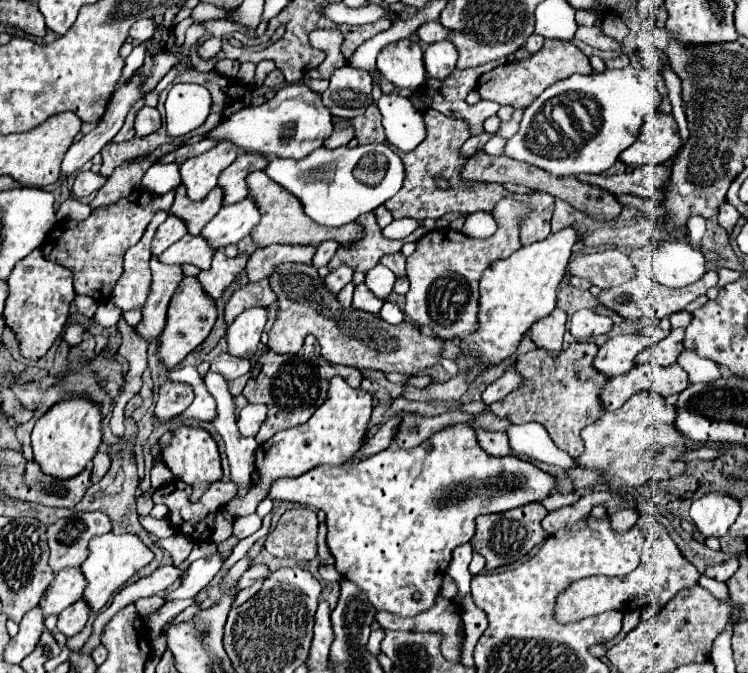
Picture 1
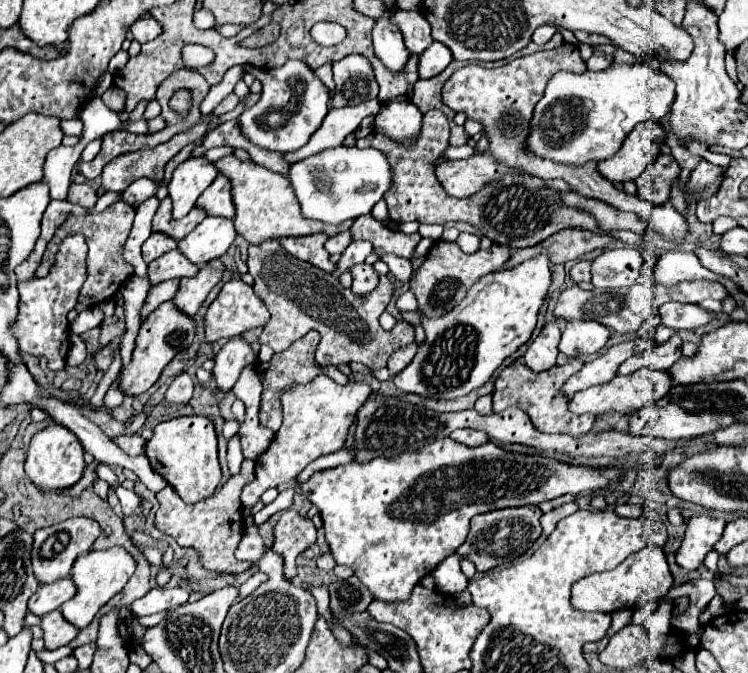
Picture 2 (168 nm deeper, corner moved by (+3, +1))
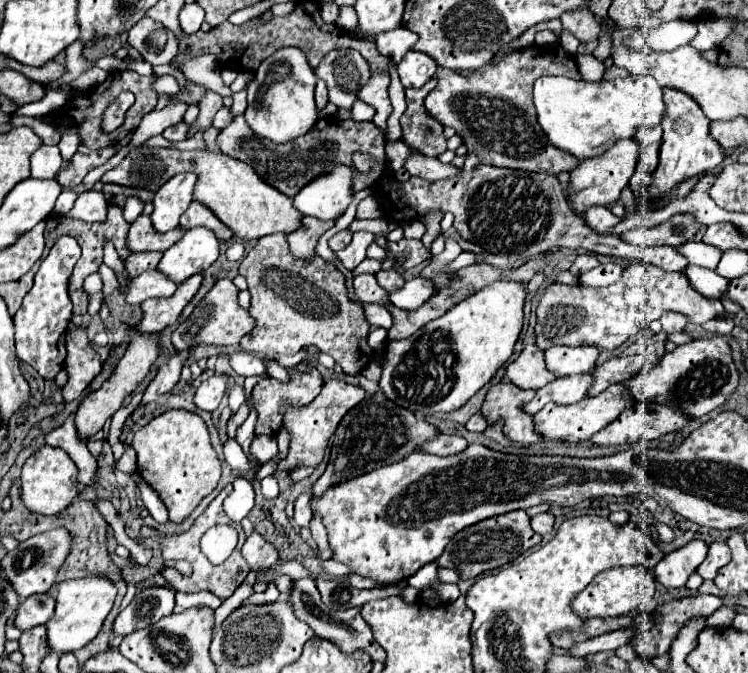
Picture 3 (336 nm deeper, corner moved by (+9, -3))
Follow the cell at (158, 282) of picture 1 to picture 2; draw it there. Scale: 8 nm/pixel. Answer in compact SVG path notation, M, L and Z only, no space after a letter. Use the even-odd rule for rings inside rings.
M107 345L107 347L103 347L101 351L95 353L93 355L93 359L95 359L95 367L97 367L97 371L105 371L107 367L109 367L109 363L111 363L111 345Z

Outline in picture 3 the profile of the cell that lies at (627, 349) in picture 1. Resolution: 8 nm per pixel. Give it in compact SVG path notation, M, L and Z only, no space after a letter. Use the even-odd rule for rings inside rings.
M583 373L583 375L571 375L571 377L559 377L553 383L545 385L543 389L537 391L537 395L533 397L533 401L529 401L525 405L525 411L529 415L535 415L539 409L543 409L543 405L555 401L561 405L567 403L577 403L581 399L587 397L587 389L591 387L593 373Z

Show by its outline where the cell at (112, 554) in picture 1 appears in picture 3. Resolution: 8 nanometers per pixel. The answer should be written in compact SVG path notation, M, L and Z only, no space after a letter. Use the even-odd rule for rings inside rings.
M81 577L75 581L63 581L57 585L57 607L55 615L45 623L47 625L47 643L55 653L71 653L85 647L91 637L95 637L113 607L117 589L107 577Z

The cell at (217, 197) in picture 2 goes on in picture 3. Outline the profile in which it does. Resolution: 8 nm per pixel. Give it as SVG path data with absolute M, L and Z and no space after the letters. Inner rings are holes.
M193 201L189 205L189 209L181 215L181 223L179 225L187 227L187 229L191 229L191 227L207 227L207 229L215 231L215 235L219 239L231 239L233 237L231 229L227 229L227 225L223 225L215 217L215 213L211 213L207 209L207 205L201 205L201 201Z

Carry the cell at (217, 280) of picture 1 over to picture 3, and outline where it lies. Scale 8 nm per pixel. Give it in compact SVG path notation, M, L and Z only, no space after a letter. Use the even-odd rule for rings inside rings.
M199 273L199 275L183 281L183 285L179 285L171 297L161 297L161 299L155 297L151 301L143 301L143 305L141 305L143 319L139 321L137 329L143 333L159 333L165 327L173 325L179 319L185 305L199 291L201 281L203 281L203 275Z

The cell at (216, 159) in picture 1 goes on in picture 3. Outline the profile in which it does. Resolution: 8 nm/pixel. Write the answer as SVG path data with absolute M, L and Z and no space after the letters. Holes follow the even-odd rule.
M179 173L175 177L171 177L153 197L153 213L151 213L151 221L153 221L153 227L159 231L159 233L165 233L165 231L171 231L179 225L179 217L187 211L187 205L193 201L193 189L195 189L195 173Z

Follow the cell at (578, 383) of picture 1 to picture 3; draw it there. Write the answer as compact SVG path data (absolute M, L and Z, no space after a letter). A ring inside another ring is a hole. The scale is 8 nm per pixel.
M503 379L501 383L491 385L491 389L487 391L481 413L489 423L505 419L505 435L511 441L533 445L539 441L539 435L535 433L533 415L525 413L523 407L535 397L535 393L537 391L519 389L517 385L511 385L511 381Z

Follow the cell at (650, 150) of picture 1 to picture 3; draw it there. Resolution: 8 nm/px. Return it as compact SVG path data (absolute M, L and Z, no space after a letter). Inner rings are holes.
M631 137L631 139L617 141L601 157L591 157L591 159L581 161L581 165L571 171L569 203L571 203L573 211L581 213L581 211L585 211L591 205L611 205L611 203L615 203L619 199L619 193L629 183L631 175L635 173L639 149L641 149L639 143Z

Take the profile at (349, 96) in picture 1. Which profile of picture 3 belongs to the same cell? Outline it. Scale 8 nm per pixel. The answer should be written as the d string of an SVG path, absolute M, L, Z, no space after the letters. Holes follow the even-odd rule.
M355 49L327 53L315 73L327 83L329 101L337 105L337 109L351 109L351 105L357 101L359 89L371 77L369 63Z

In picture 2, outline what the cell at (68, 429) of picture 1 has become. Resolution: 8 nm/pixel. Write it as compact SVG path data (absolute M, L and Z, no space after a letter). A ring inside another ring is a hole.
M47 425L43 431L35 433L31 439L31 445L27 449L27 459L25 459L25 473L31 479L33 485L37 485L43 491L63 491L73 487L81 477L83 477L85 461L83 461L83 447L73 437L73 433L59 429L59 425Z

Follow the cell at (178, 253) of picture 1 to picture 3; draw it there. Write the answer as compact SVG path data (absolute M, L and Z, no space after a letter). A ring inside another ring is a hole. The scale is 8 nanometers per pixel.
M151 269L131 279L129 289L127 289L127 303L141 305L149 297L169 297L175 293L175 289L177 289L175 281L171 281L165 273Z

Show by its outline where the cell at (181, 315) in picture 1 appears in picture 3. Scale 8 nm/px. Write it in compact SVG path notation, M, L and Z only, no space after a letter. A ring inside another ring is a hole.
M137 333L133 337L133 341L129 343L125 357L119 361L119 365L115 367L113 375L103 383L103 387L95 393L91 393L89 397L83 399L83 403L77 409L77 417L75 417L75 425L79 431L79 437L91 437L95 435L103 423L123 405L123 401L133 395L133 391L137 389L137 385L147 377L151 365L157 361L159 357L159 349L161 349L161 339L157 335L147 335L147 333Z

